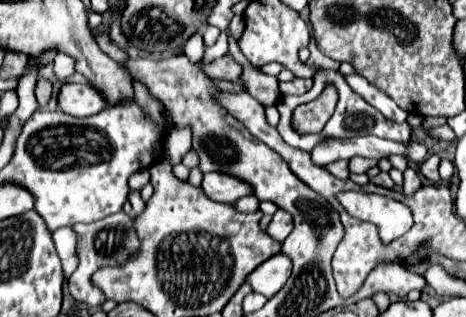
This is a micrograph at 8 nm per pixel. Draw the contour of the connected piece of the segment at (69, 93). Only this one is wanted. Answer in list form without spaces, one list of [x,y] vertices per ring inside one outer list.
[[[64,83],[58,93],[58,109],[72,117],[90,117],[106,107],[102,95],[92,85]]]

